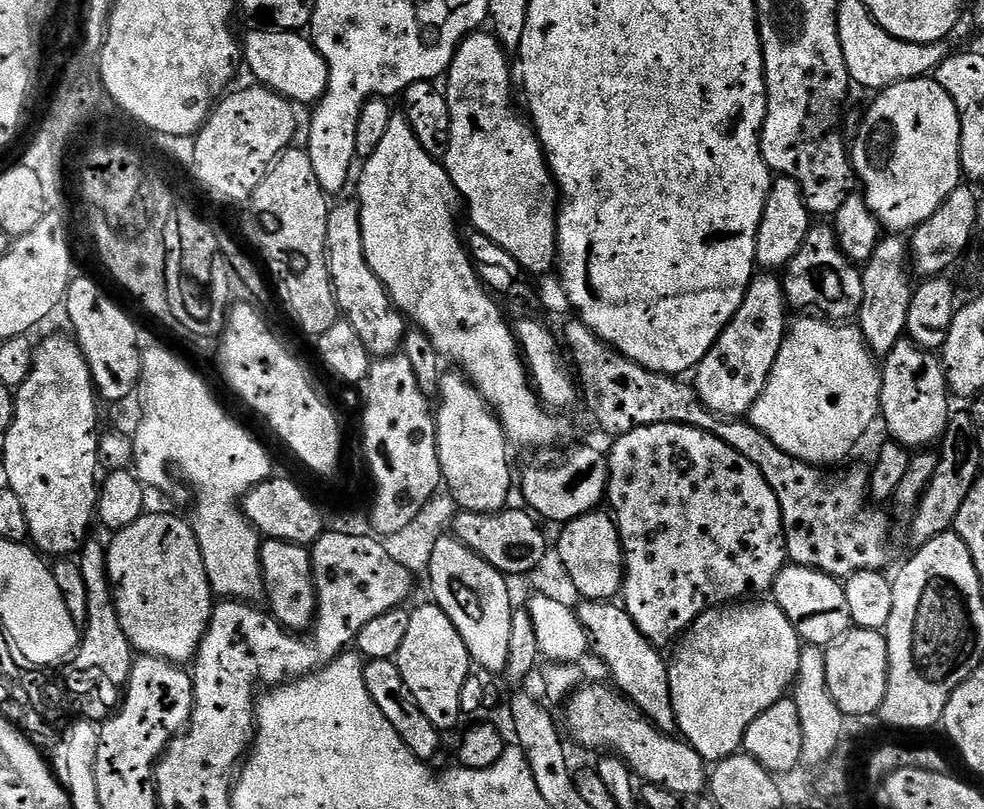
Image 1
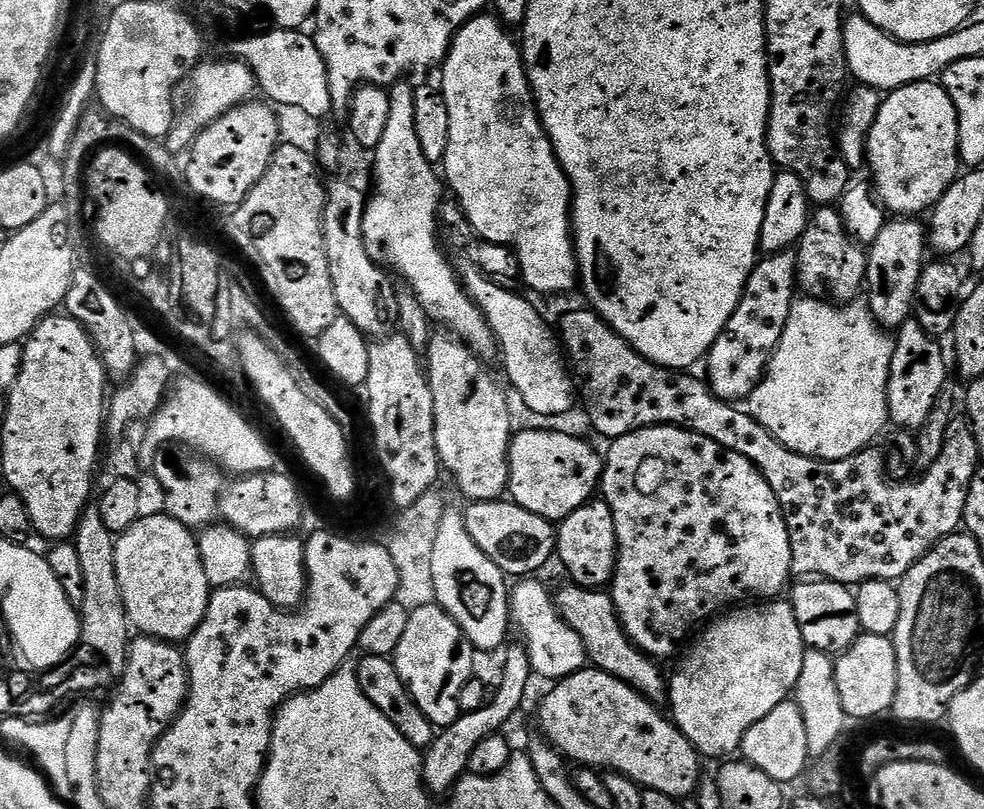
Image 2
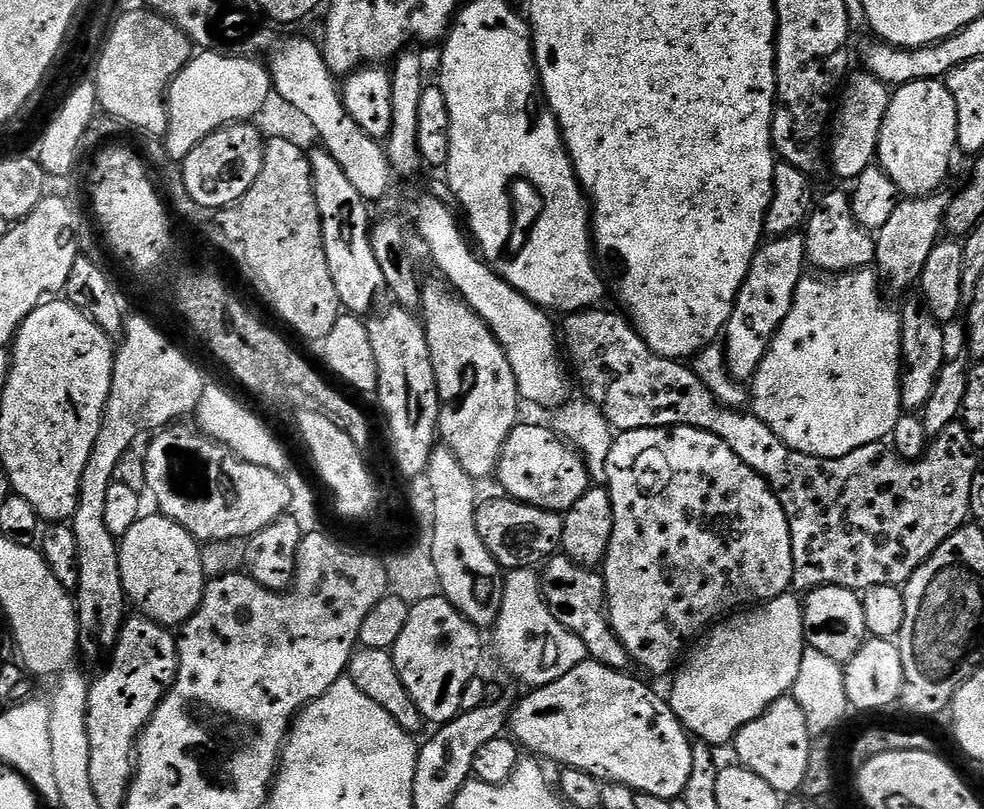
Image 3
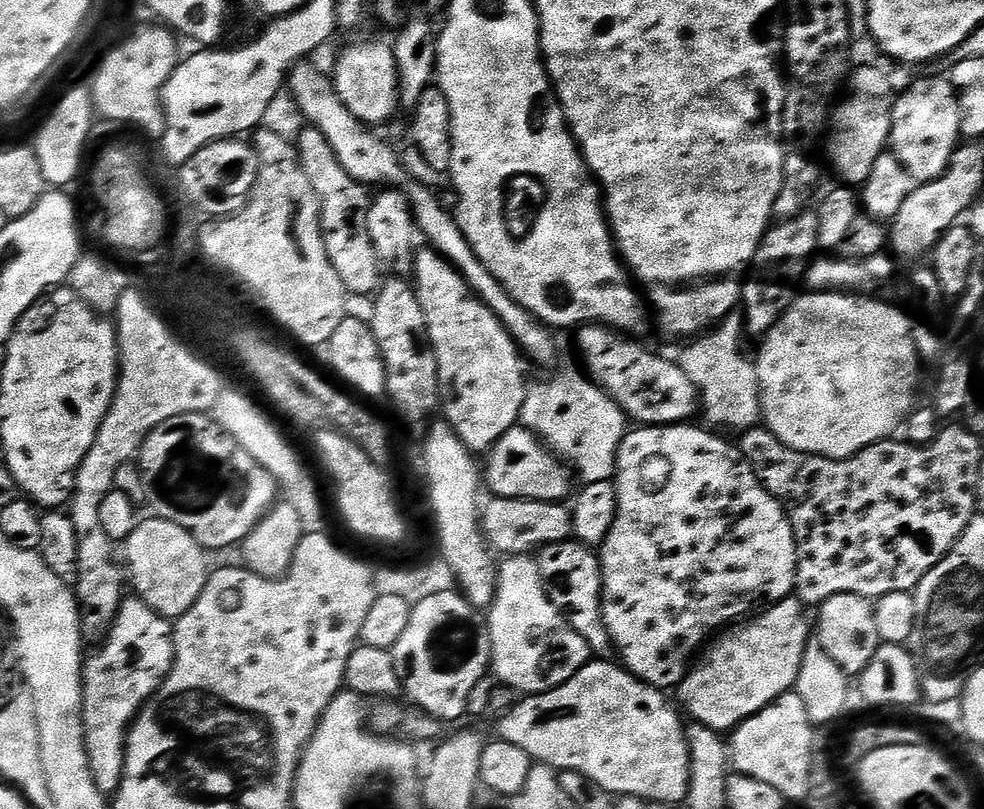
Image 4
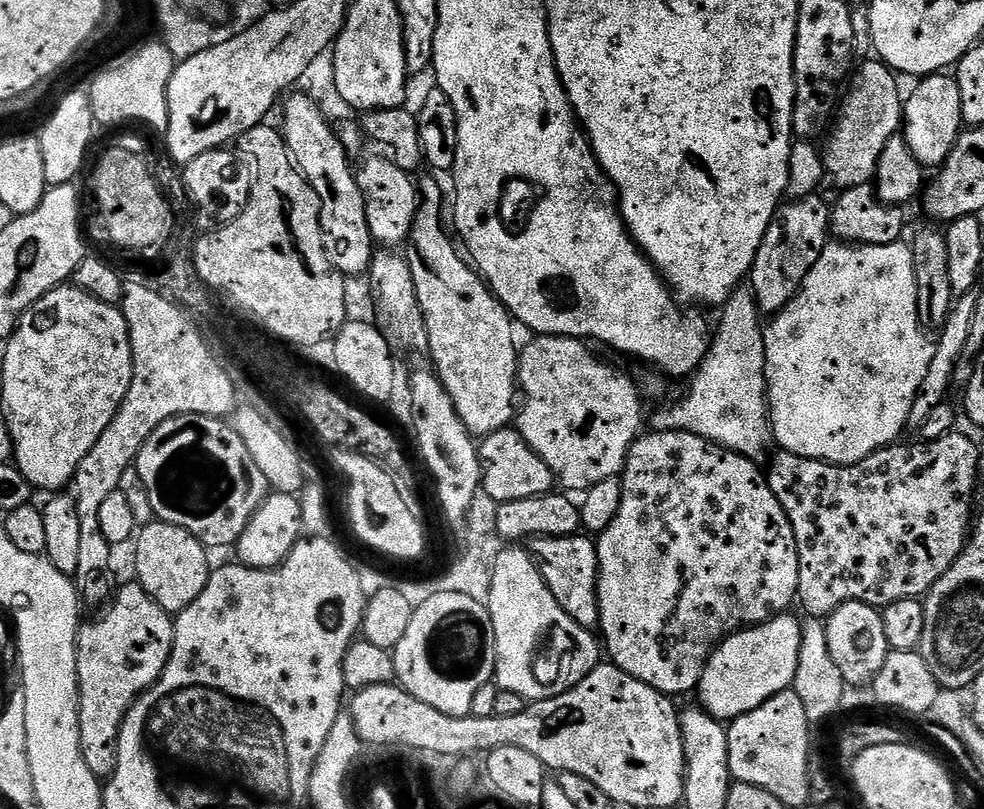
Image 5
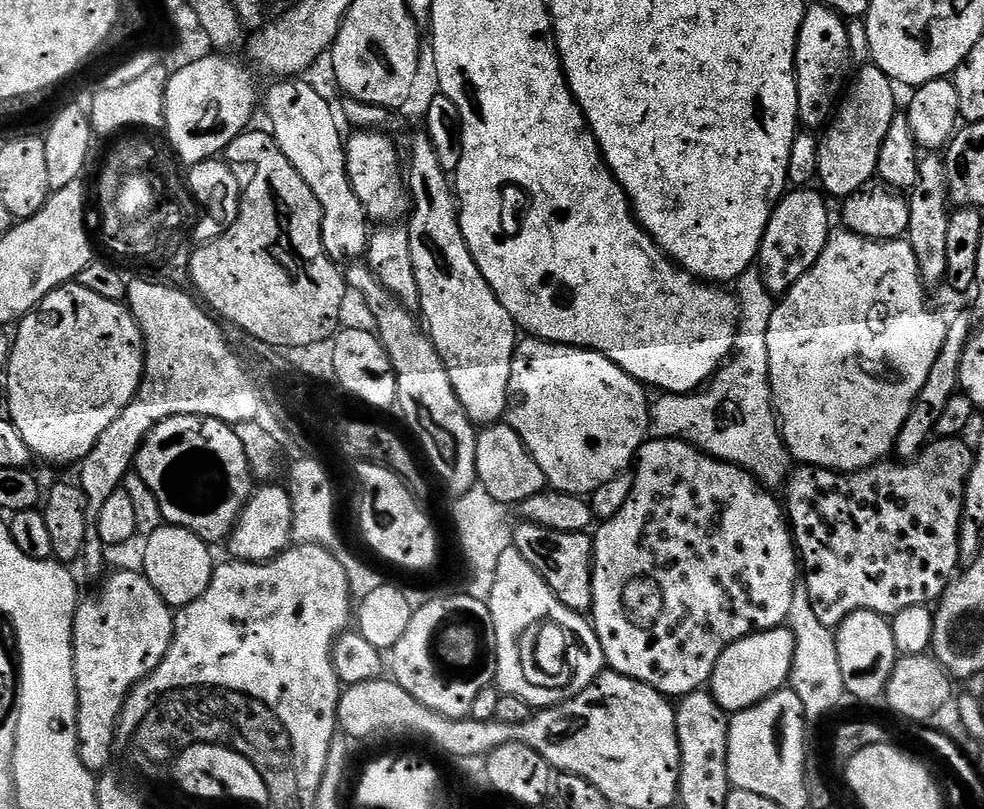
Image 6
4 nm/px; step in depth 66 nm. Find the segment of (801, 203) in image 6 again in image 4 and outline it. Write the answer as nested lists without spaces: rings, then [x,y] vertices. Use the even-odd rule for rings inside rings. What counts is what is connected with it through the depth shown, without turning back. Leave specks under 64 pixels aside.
[[[809,210],[789,220],[773,223],[768,231],[764,233],[760,240],[760,248],[754,254],[751,265],[747,269],[746,277],[748,276],[748,281],[745,279],[742,284],[742,315],[749,337],[763,338],[779,322],[782,314],[786,314],[786,310],[798,295],[796,283],[799,280],[801,283],[805,279],[806,273],[817,255],[815,252],[818,252],[818,218],[815,211]]]

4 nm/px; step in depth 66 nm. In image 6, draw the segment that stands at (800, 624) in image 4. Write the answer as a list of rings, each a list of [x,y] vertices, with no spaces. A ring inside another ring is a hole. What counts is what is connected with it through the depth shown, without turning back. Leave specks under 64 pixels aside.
[[[787,626],[753,632],[751,636],[731,644],[718,658],[712,671],[710,691],[725,712],[735,714],[764,700],[772,692],[779,692],[789,683],[791,669],[792,631]]]

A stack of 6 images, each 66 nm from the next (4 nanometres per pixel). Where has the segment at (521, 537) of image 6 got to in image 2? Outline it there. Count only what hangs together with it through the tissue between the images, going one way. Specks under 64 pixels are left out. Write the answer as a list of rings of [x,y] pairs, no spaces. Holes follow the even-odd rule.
[[[565,583],[560,593],[555,593],[554,603],[561,618],[574,630],[584,643],[591,667],[600,668],[614,678],[626,682],[631,688],[637,688],[651,704],[668,704],[668,685],[666,676],[660,673],[661,665],[647,656],[641,648],[624,632],[611,595],[607,591],[595,588],[582,588],[578,584]]]

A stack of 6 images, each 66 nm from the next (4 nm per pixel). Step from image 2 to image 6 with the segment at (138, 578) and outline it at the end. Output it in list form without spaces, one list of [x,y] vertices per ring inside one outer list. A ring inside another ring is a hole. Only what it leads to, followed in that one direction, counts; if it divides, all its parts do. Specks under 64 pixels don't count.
[[[161,526],[147,533],[144,544],[144,577],[158,590],[158,594],[169,608],[179,610],[194,602],[210,586],[210,578],[214,571],[213,549],[190,530]]]

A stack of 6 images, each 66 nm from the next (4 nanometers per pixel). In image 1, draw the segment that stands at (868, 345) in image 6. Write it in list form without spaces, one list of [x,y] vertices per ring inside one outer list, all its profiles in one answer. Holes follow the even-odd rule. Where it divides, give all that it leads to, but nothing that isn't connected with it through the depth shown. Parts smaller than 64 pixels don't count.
[[[804,314],[801,320],[793,319],[784,341],[778,350],[778,358],[770,370],[770,378],[750,413],[750,422],[778,450],[790,454],[807,464],[832,466],[844,460],[856,448],[856,443],[868,432],[872,423],[880,416],[882,394],[882,368],[873,356],[866,338],[859,327],[848,322],[833,322]]]

